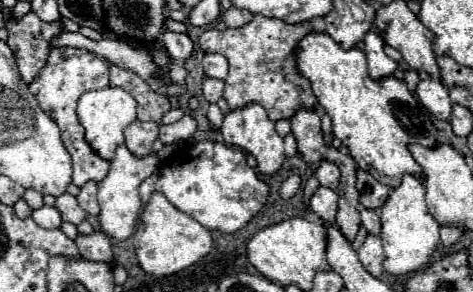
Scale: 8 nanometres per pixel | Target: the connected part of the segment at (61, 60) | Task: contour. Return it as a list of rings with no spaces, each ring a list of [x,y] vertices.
[[[54,48],[50,52],[50,60],[46,62],[46,68],[42,68],[42,72],[38,74],[38,80],[34,80],[34,84],[28,86],[30,94],[36,96],[40,108],[50,118],[54,118],[56,124],[60,126],[62,142],[72,156],[74,184],[80,188],[88,180],[100,182],[110,170],[110,162],[100,158],[86,142],[84,128],[82,128],[78,114],[76,114],[76,104],[78,104],[78,98],[82,96],[82,92],[86,92],[90,88],[106,88],[108,86],[108,68],[110,68],[110,64],[106,60],[100,60],[100,56],[94,56],[92,52],[86,52],[80,48]]]

